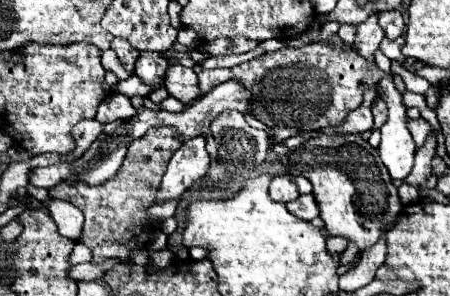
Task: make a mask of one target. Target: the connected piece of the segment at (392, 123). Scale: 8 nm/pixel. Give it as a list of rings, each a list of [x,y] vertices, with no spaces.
[[[376,50],[374,60],[376,60],[376,66],[384,72],[384,76],[382,76],[380,82],[378,82],[378,96],[380,96],[380,98],[386,102],[386,106],[388,106],[388,120],[386,120],[386,124],[380,128],[380,132],[382,132],[382,142],[380,142],[378,150],[380,150],[380,158],[382,158],[384,166],[388,168],[392,180],[402,180],[402,178],[406,178],[406,176],[410,174],[410,170],[412,170],[416,146],[414,146],[414,140],[412,140],[410,130],[408,130],[408,126],[406,126],[406,112],[404,112],[404,104],[402,104],[402,94],[400,94],[400,92],[396,90],[396,86],[394,86],[394,78],[392,78],[392,70],[390,70],[390,64],[392,64],[392,62],[390,62],[390,58],[386,58],[380,50]]]

